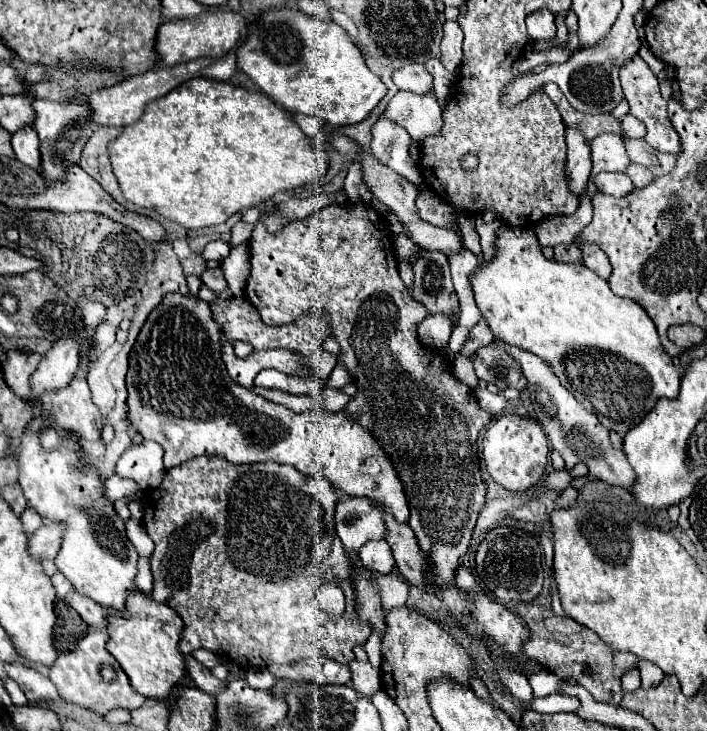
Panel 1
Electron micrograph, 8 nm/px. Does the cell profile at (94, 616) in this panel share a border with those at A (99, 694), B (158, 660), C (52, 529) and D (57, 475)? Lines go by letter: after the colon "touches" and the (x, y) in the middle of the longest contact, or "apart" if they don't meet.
A: touches (98, 629)
B: touches (107, 621)
C: apart
D: touches (90, 598)

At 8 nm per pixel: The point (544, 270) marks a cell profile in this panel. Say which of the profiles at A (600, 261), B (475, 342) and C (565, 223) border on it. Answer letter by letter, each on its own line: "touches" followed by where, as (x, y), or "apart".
A: touches (594, 272)
B: touches (488, 326)
C: touches (536, 238)

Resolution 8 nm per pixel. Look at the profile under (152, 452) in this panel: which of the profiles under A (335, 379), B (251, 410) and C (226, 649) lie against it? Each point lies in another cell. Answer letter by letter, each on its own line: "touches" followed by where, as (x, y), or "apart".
A: apart
B: touches (162, 450)
C: touches (158, 485)

